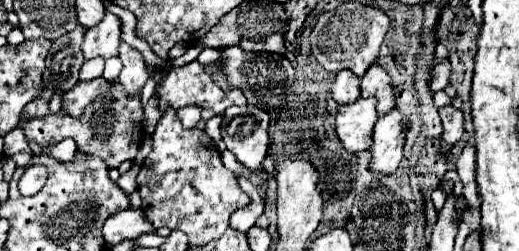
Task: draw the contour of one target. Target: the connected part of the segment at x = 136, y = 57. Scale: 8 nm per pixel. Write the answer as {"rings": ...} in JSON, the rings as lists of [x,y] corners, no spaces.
{"rings":[[[121,42],[119,44],[119,58],[123,62],[123,70],[121,70],[119,82],[131,94],[141,92],[143,84],[149,78],[149,72],[147,72],[147,66],[145,66],[143,54],[139,50],[135,50],[133,46],[129,46],[127,42]]]}

